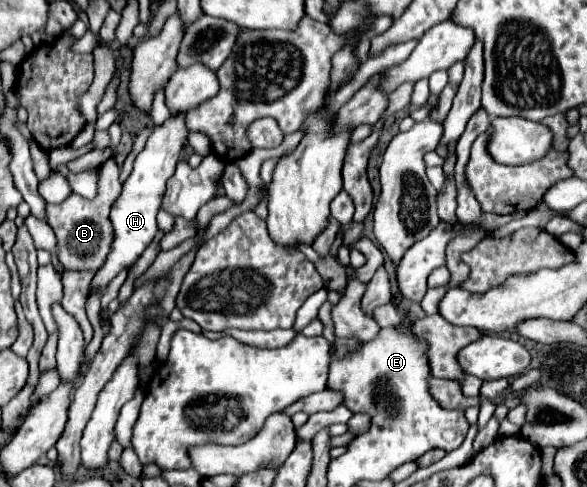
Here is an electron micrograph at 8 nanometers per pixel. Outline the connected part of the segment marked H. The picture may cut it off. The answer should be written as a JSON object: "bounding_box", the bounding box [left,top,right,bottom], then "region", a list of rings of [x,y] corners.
{"bounding_box":[90,116,188,294],"region":[[[170,116],[162,126],[158,126],[150,134],[144,150],[136,156],[134,170],[128,176],[128,180],[124,182],[122,194],[118,196],[118,200],[114,202],[112,212],[110,212],[110,220],[114,224],[112,250],[110,250],[104,266],[92,278],[90,292],[100,290],[104,294],[110,280],[116,278],[122,270],[128,270],[130,266],[134,266],[136,260],[140,258],[140,254],[154,240],[154,236],[158,232],[156,214],[158,214],[158,210],[162,206],[162,196],[166,192],[166,180],[174,174],[174,166],[178,162],[178,156],[180,156],[180,150],[182,150],[184,142],[186,142],[186,136],[188,136],[188,128],[184,124],[184,116],[182,118]]]}

